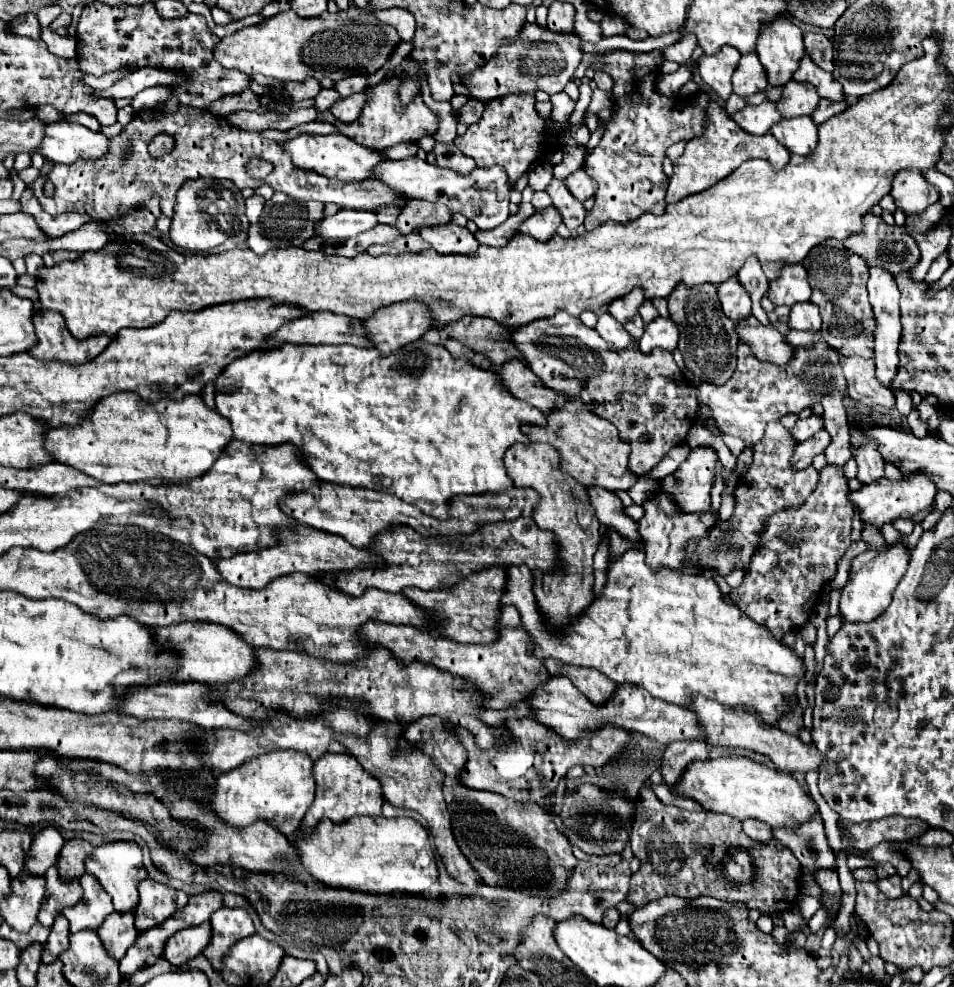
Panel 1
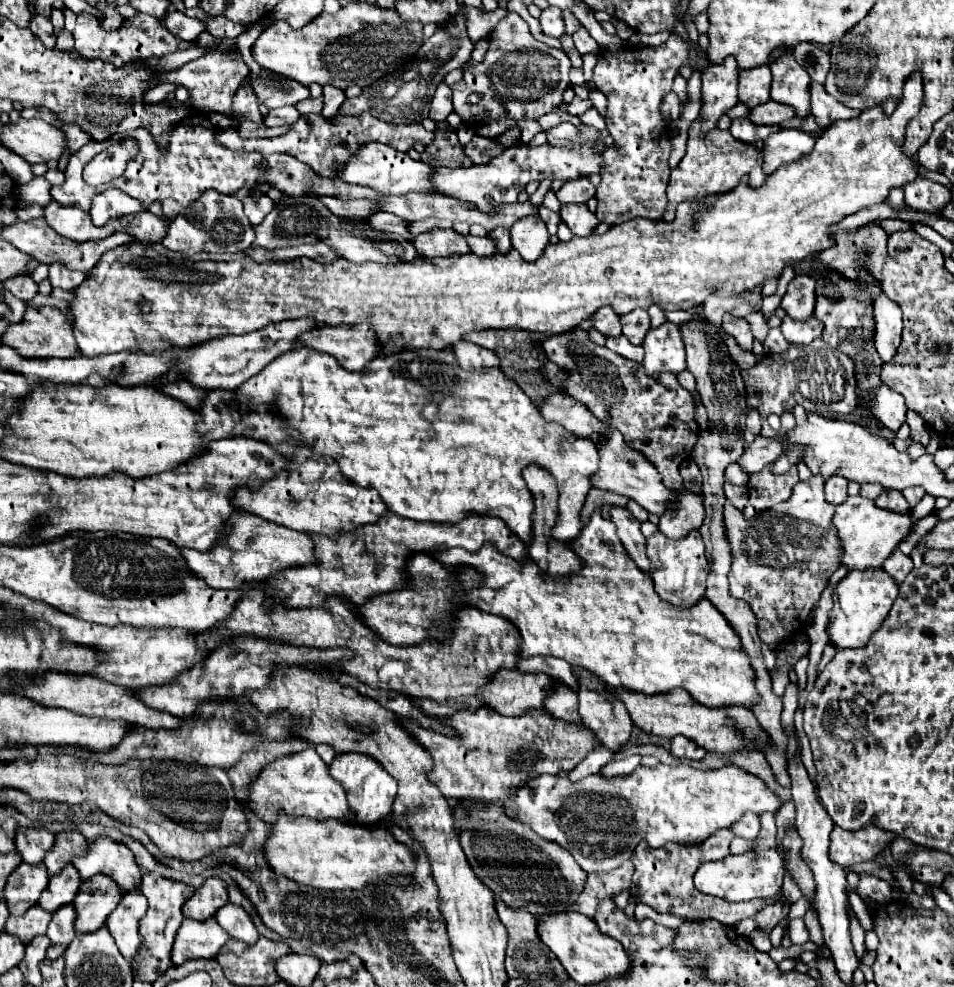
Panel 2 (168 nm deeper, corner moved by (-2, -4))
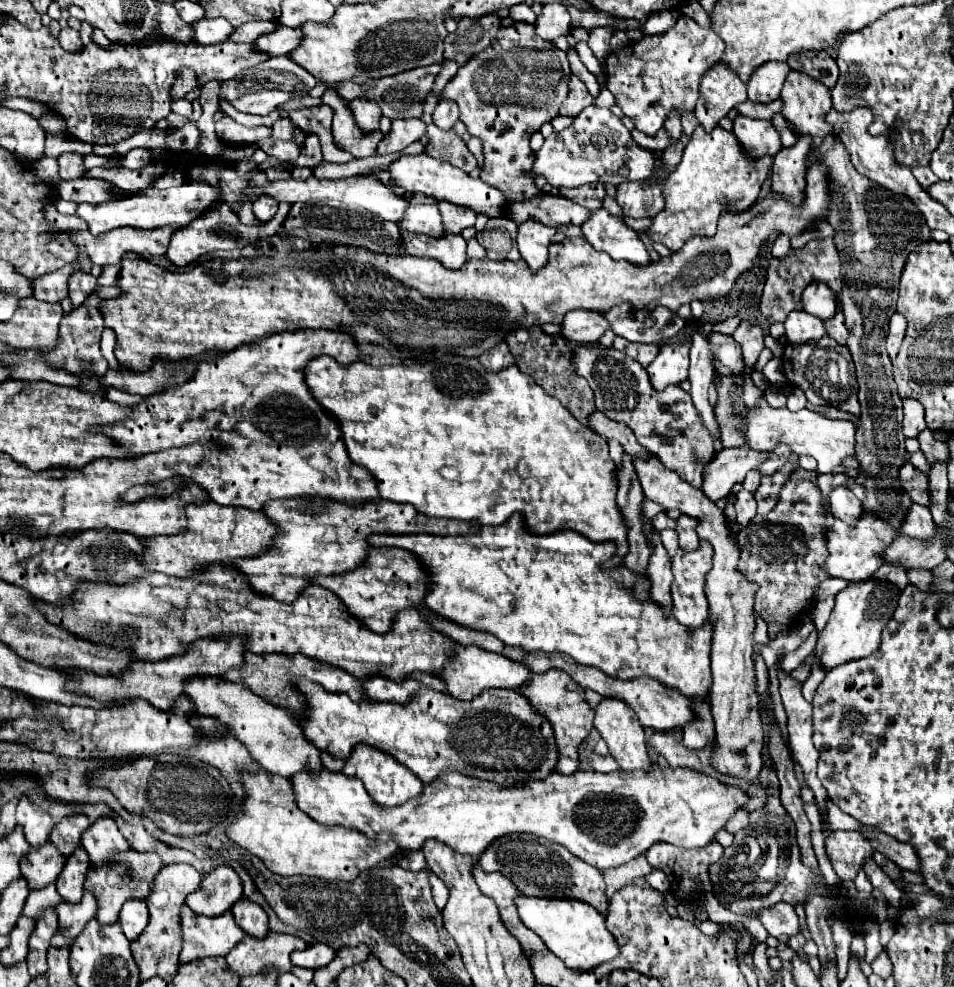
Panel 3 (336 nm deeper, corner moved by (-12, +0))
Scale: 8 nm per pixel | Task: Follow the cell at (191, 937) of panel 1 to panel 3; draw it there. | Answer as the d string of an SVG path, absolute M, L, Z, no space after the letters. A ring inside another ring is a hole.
M184 905L182 935L184 947L180 953L180 963L188 963L192 959L226 955L244 937L244 931L236 925L230 911L210 919L194 913L188 905Z

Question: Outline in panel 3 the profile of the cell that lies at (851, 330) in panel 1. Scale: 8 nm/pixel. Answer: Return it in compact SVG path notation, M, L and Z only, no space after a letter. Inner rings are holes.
M838 301L838 311L832 319L826 321L826 331L832 339L838 341L838 345L846 345L846 339L848 339L848 327L844 323L844 313L842 313L842 307L840 307L840 301Z

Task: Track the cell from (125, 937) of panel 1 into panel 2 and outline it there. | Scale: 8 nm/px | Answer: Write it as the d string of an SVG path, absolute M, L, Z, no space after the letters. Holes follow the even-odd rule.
M132 891L124 895L120 905L110 913L106 927L110 929L120 953L132 961L140 947L140 933L138 933L138 923L146 915L148 901L142 893Z

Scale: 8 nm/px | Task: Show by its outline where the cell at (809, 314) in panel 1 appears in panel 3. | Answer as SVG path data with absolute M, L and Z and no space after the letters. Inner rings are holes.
M792 311L792 315L788 315L784 325L786 325L788 341L798 343L798 345L808 343L808 341L818 341L826 335L824 321L804 311Z

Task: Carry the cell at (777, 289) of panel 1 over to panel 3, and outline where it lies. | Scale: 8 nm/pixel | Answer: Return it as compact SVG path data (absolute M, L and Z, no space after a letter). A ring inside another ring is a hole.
M810 283L802 293L802 307L806 313L826 321L836 313L836 293L824 283Z

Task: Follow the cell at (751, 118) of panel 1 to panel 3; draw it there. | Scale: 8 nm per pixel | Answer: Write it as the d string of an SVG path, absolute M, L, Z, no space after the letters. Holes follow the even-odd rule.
M736 115L732 133L738 137L740 145L750 157L776 155L782 149L780 133L770 120L750 119L744 115Z

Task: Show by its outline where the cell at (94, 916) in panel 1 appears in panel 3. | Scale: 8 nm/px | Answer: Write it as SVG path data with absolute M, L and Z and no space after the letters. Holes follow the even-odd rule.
M134 849L120 853L116 857L116 861L102 865L98 869L90 869L84 881L84 889L90 891L96 901L98 901L98 913L96 913L96 921L100 925L112 925L118 919L118 911L120 907L128 901L128 899L146 899L150 893L150 885L154 875L162 869L162 861L158 855L152 853L138 853Z

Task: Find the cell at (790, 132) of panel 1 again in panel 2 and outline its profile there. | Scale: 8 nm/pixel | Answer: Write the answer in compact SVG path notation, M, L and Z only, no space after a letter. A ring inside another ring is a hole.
M782 129L764 141L762 169L772 175L780 165L800 159L814 147L814 137L800 129Z

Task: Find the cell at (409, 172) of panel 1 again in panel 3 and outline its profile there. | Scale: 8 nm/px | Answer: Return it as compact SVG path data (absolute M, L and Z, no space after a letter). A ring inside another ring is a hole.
M596 105L586 107L574 117L574 125L560 133L546 137L542 149L534 153L532 177L544 177L552 187L580 187L586 183L612 183L640 181L650 177L654 171L654 153L638 147L630 131L620 123L610 109Z

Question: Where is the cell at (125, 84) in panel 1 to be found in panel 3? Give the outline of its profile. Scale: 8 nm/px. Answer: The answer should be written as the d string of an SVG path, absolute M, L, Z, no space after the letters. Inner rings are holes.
M278 27L276 31L258 37L252 45L256 47L256 51L264 51L266 55L276 57L276 55L288 55L290 51L294 51L298 47L300 39L302 39L300 29Z

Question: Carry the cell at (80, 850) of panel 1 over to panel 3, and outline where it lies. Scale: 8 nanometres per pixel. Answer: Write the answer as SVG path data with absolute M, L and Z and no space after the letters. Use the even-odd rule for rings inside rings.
M72 815L60 823L54 825L52 833L50 833L50 841L56 845L56 849L62 855L72 855L72 851L76 847L80 847L80 839L82 833L90 827L90 821L84 815Z

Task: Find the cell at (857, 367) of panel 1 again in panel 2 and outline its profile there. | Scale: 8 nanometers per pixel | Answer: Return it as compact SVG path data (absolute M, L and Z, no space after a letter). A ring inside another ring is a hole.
M886 385L874 391L874 401L870 403L870 409L890 431L900 429L900 425L906 421L906 411L908 411L902 395L886 389Z

